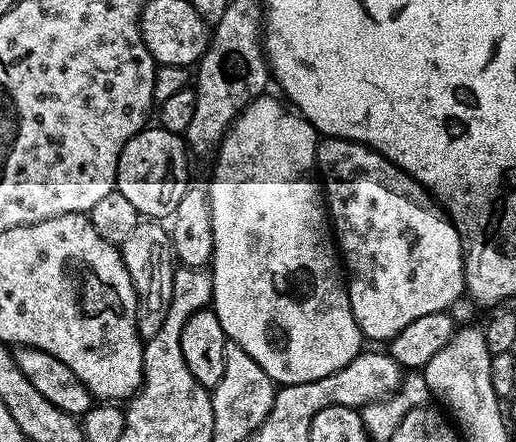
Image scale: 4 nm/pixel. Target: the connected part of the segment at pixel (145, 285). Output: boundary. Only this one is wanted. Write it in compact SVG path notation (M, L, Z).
M141 221L137 229L125 237L121 250L139 298L139 336L146 341L161 329L161 321L165 321L171 300L171 278L175 276L177 260L171 250L168 228L159 221Z

